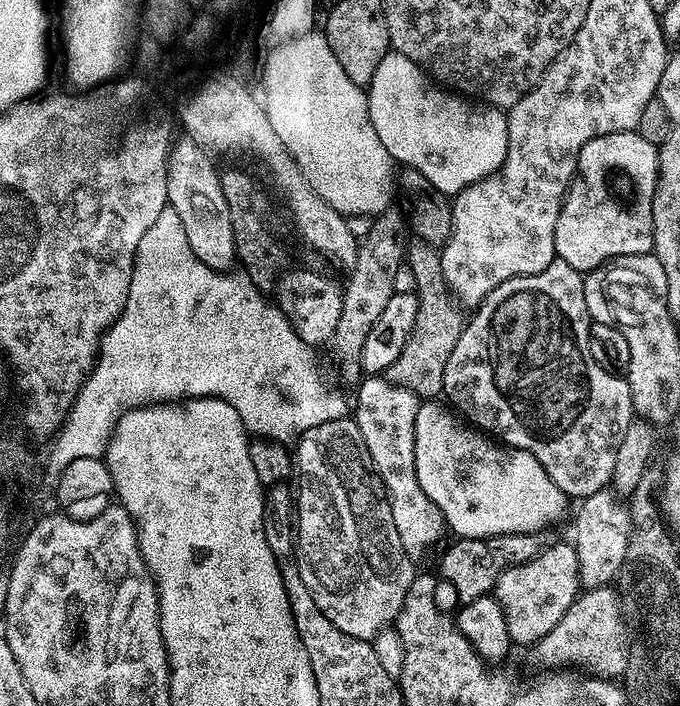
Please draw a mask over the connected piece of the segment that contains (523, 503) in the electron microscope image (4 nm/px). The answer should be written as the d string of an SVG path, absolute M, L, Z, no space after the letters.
M440 402L421 403L418 410L418 418L414 422L414 466L418 470L418 486L422 488L426 498L430 498L430 502L442 513L445 525L451 531L452 528L456 531L455 535L457 537L469 540L470 538L486 538L487 536L497 536L498 534L539 532L547 525L544 524L547 520L554 520L563 512L564 503L566 503L564 491L556 485L554 478L550 478L550 474L546 474L546 470L542 470L542 466L538 462L538 458L534 458L534 454L530 454L521 448L509 448L503 443L489 438L475 427L466 426L465 421L451 407L445 406L443 403L441 403L442 405L436 403Z

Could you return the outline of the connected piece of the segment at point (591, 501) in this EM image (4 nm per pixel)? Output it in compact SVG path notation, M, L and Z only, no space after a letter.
M612 490L585 496L579 504L570 540L578 554L580 583L585 589L602 588L611 585L616 575L621 575L626 562L626 550L633 530L629 505Z

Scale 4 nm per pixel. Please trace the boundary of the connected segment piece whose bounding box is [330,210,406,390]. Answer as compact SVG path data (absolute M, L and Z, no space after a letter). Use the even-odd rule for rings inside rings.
M389 210L379 218L371 221L372 229L368 237L363 237L358 250L358 262L347 277L348 285L343 285L344 302L342 304L342 318L338 320L338 330L332 336L330 349L332 348L332 360L336 363L336 376L349 390L359 388L361 380L365 379L366 373L362 366L362 346L366 346L366 338L374 322L390 298L396 293L394 290L394 277L398 270L406 264L406 244L396 235L406 228L405 217L399 216L395 210Z

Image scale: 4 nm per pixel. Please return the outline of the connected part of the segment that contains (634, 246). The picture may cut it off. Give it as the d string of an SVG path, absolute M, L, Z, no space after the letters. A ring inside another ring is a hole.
M636 130L606 134L586 142L576 163L576 174L572 177L572 185L564 196L564 204L558 214L558 226L554 230L557 257L574 266L574 270L578 270L581 274L587 274L601 264L617 260L619 256L643 256L651 253L652 203L658 177L660 177L658 148L646 142Z

